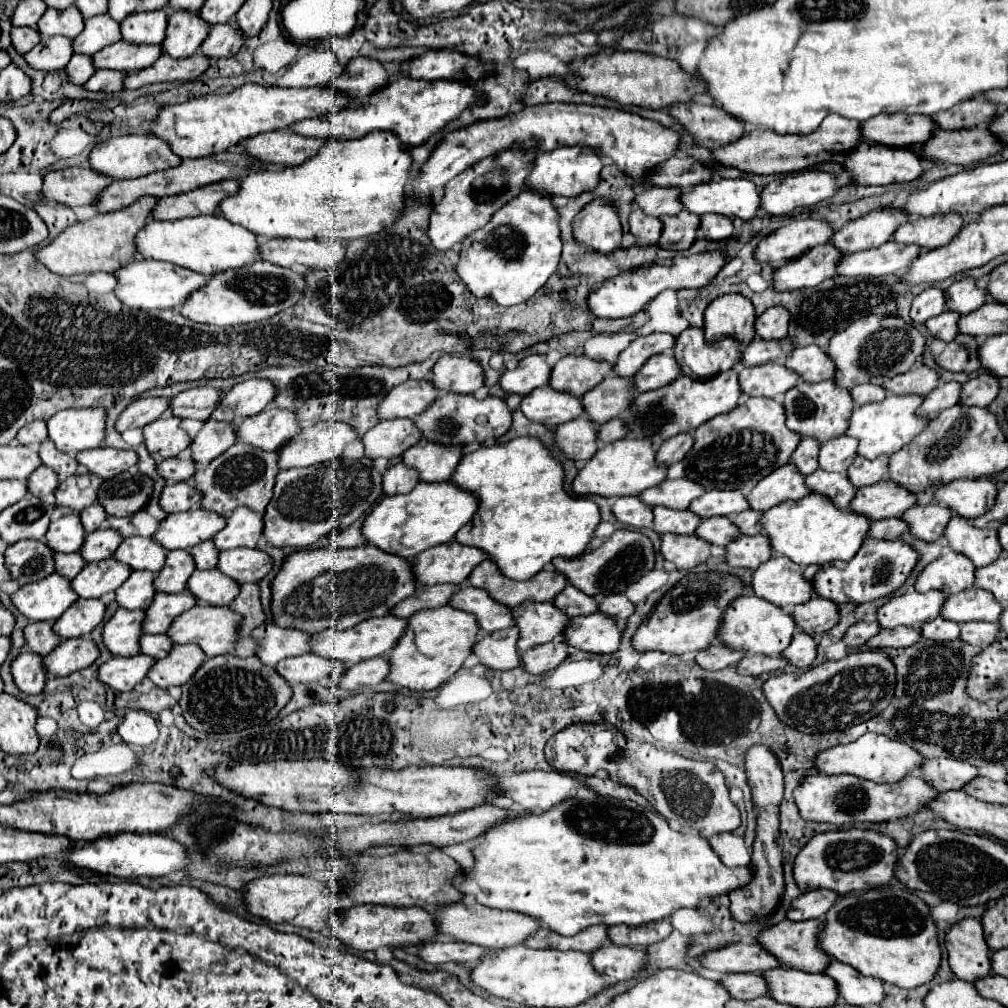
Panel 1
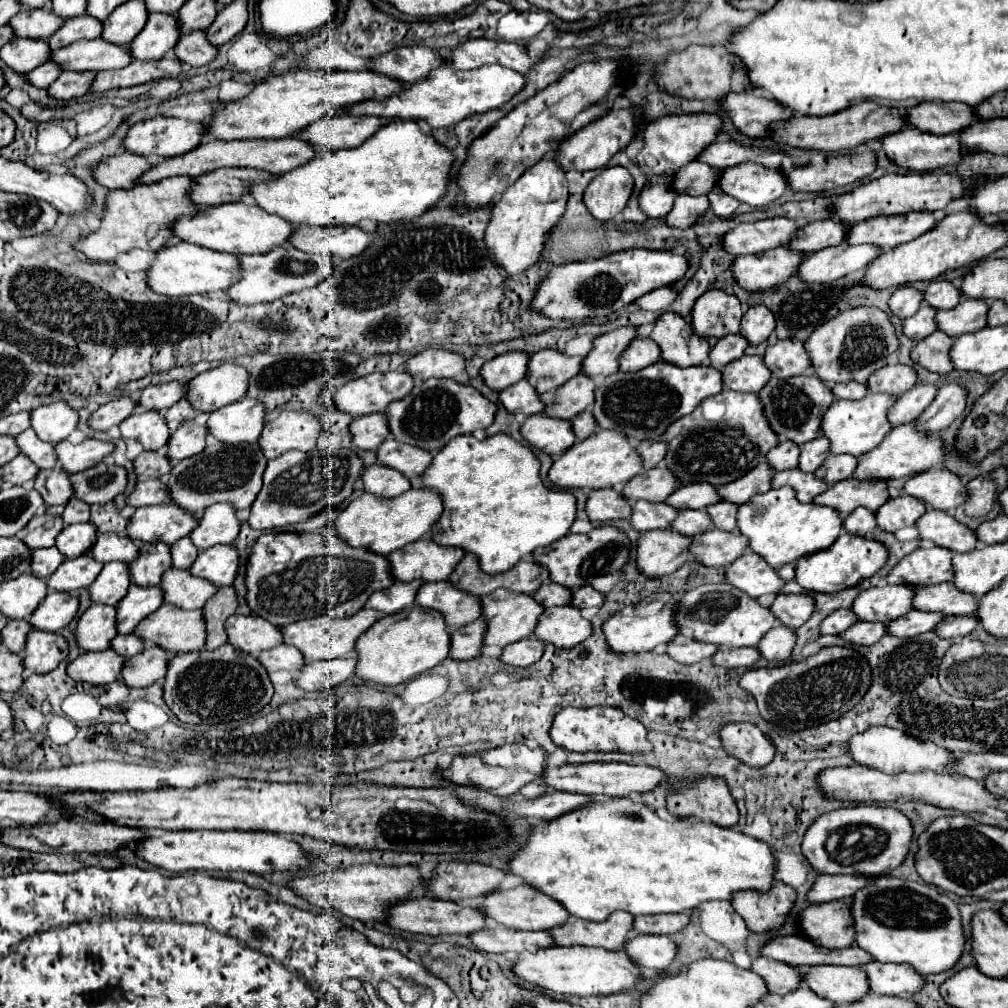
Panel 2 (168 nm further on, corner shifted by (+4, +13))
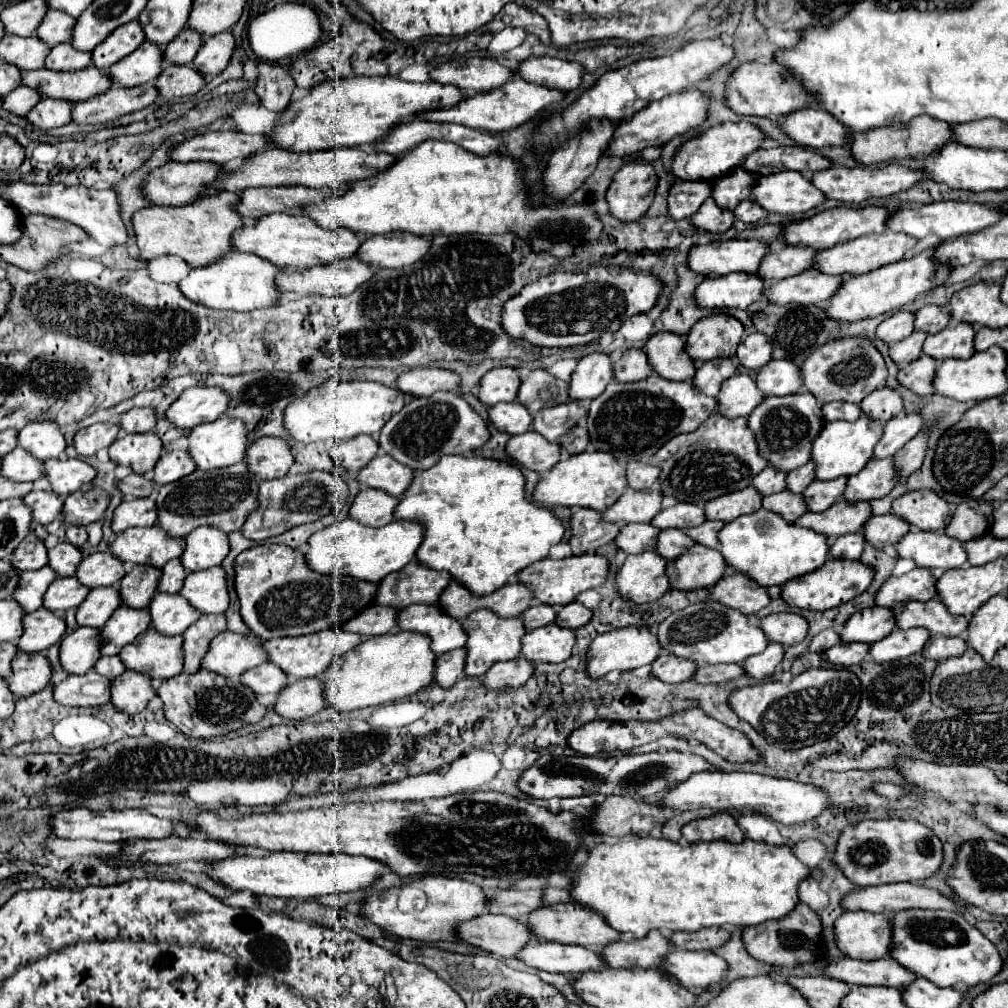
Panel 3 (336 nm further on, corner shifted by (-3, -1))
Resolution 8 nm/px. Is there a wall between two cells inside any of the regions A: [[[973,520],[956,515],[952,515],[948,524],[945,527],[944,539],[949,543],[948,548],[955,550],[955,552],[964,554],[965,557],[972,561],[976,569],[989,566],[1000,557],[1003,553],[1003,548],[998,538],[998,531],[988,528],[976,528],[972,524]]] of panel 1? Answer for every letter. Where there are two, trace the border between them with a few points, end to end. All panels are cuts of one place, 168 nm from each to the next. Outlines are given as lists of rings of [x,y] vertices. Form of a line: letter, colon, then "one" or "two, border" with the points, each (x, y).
A: one

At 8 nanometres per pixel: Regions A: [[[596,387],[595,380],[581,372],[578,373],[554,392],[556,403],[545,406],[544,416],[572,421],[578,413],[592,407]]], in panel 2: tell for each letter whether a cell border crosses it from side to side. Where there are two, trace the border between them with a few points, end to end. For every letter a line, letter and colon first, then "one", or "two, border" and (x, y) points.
A: one

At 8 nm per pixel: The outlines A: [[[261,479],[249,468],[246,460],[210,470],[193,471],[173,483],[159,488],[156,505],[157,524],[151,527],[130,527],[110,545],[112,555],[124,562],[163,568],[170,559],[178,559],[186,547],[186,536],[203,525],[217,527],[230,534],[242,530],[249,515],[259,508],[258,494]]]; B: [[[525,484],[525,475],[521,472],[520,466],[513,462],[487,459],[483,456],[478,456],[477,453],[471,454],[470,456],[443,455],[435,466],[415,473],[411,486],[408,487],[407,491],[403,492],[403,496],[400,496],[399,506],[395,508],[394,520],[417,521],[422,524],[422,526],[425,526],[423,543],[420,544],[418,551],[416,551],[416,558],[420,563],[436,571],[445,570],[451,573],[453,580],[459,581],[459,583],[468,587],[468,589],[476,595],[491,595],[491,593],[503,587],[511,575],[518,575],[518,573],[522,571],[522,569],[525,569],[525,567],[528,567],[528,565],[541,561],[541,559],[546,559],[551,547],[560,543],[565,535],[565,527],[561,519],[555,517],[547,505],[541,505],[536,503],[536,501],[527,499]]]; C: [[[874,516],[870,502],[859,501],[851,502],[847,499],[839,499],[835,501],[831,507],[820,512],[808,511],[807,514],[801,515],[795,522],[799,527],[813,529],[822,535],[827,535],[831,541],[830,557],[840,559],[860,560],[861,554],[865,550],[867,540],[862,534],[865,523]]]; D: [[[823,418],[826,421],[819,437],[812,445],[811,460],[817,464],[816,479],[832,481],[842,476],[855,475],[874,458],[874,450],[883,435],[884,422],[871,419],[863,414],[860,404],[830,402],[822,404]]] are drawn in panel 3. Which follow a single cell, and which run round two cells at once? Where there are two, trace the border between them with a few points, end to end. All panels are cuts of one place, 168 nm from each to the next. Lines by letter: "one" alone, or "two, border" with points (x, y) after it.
A: two, border (155, 524), (161, 526), (172, 535), (182, 535), (185, 537)
B: one
C: two, border (860, 531), (841, 534), (831, 541)
D: two, border (862, 415), (854, 420), (839, 419), (826, 422)

